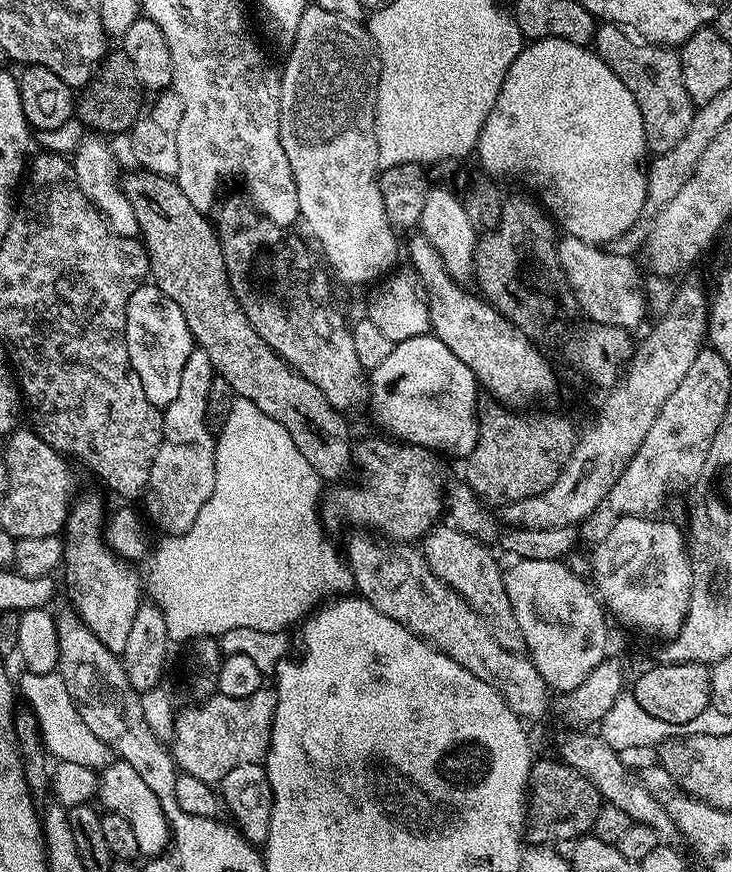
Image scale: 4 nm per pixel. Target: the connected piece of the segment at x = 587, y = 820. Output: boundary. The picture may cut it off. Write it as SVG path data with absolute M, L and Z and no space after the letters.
M559 758L537 759L528 775L526 797L526 840L532 846L560 846L563 840L575 842L591 833L601 806L598 790L578 770Z

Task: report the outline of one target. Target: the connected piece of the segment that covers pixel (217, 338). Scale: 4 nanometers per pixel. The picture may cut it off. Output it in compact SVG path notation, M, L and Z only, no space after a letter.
M151 170L136 171L140 172L132 172L122 180L122 187L130 206L134 206L134 218L138 218L139 239L142 241L146 260L148 256L148 268L152 271L151 283L162 290L162 294L166 294L166 298L170 298L170 302L174 302L178 310L182 310L186 326L190 326L195 347L202 349L206 358L210 358L213 373L237 397L254 402L260 410L270 414L274 422L282 425L286 434L290 434L294 446L298 446L302 458L306 458L306 462L314 466L321 481L339 481L344 478L339 476L346 475L348 468L350 472L354 464L354 440L348 437L348 424L344 421L347 419L334 406L330 406L330 402L326 402L326 394L322 394L322 390L318 390L314 382L302 378L302 374L289 368L279 354L256 333L250 318L246 318L238 298L232 293L217 229L213 222L211 224L208 221L209 217L190 203L190 198L182 194L175 179L160 176Z

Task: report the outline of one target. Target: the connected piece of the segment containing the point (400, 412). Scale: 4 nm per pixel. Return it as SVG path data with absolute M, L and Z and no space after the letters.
M431 334L427 336L415 336L409 340L402 340L393 343L390 354L382 362L378 362L376 368L371 369L370 379L368 382L368 399L367 403L372 404L372 412L376 415L376 420L385 428L385 433L391 434L393 437L399 438L406 444L417 444L419 448L428 448L437 454L445 452L448 456L460 456L459 458L467 458L474 450L476 440L478 438L478 399L476 400L476 392L478 393L478 385L474 374L466 366L466 362L458 362L458 357L454 355L454 350L448 349L442 341Z

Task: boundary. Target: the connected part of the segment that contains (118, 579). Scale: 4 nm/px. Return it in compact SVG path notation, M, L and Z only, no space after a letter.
M77 495L71 502L71 507L68 510L68 519L66 520L63 527L63 546L64 546L64 558L62 561L62 573L64 572L64 580L68 583L68 596L72 599L71 607L74 609L77 616L82 618L82 622L86 625L92 633L98 638L98 642L102 642L102 646L106 646L112 652L117 654L123 654L126 650L126 638L130 638L130 626L134 622L136 617L136 611L140 609L142 603L142 580L136 577L135 567L130 566L129 561L120 559L115 552L112 551L108 546L108 541L104 538L104 530L106 527L106 511L104 512L104 504L96 496L80 496Z

